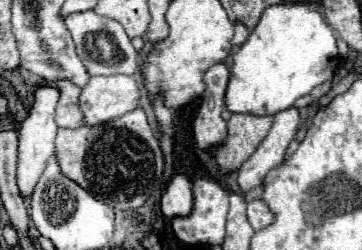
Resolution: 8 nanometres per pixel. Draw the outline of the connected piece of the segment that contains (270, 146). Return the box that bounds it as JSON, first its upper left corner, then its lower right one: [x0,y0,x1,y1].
[238,106,300,192]

